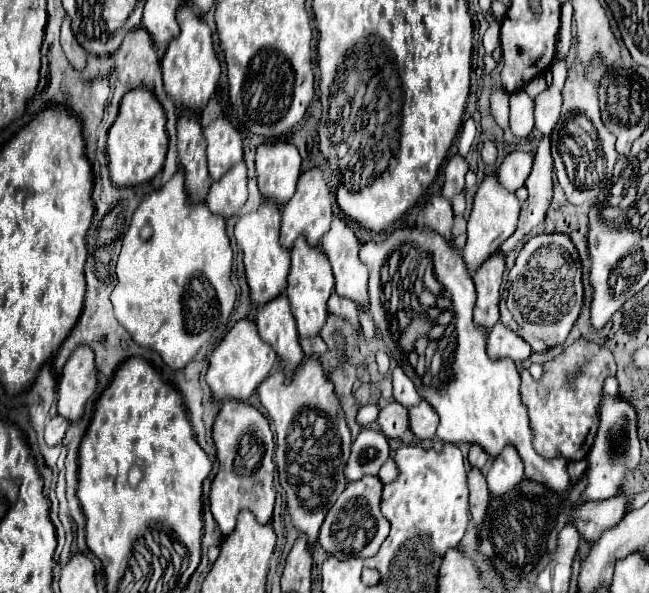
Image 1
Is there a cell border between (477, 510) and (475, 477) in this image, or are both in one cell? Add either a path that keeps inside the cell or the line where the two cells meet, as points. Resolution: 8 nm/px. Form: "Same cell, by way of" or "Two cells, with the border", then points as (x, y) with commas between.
Same cell, by way of (479, 494)

